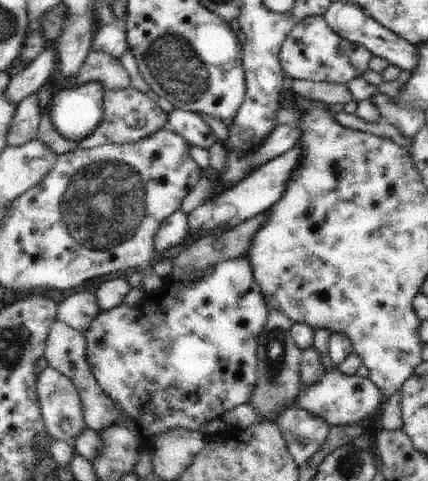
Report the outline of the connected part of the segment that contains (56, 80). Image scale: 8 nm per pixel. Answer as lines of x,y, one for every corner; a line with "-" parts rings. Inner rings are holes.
91,50
80,72
76,72
76,76
62,78
58,72
55,72
51,79
53,92
64,90
64,88
74,88
74,86
84,86
88,82
102,82
103,90
131,87
130,76
121,62
114,60
112,55
106,52
96,52
96,50

